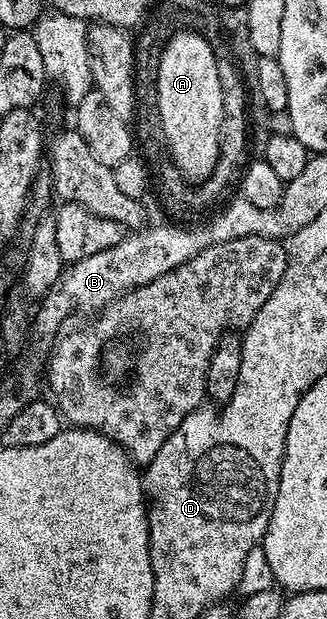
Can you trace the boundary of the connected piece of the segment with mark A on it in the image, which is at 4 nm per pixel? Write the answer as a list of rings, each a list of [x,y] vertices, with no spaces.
[[[195,30],[177,32],[161,53],[157,69],[158,111],[168,138],[171,159],[184,179],[208,179],[220,156],[220,130],[224,120],[222,86],[218,81],[218,54]]]

